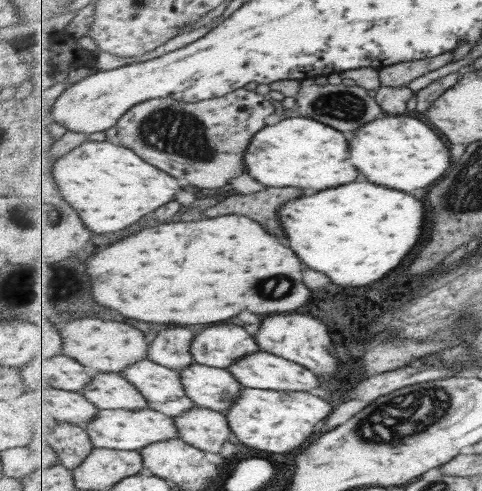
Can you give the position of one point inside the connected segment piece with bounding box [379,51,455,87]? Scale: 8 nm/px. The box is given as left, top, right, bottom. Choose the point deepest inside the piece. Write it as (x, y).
(399, 74)

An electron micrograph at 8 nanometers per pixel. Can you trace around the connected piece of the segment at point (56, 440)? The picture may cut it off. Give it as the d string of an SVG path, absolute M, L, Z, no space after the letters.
M61 423L49 433L50 448L58 454L59 463L71 470L79 467L94 451L93 441L84 426Z

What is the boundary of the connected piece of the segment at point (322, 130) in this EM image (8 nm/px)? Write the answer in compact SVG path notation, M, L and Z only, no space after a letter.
M299 115L267 126L247 150L247 172L265 186L295 186L325 190L349 184L359 178L357 168L349 160L347 138L331 125Z

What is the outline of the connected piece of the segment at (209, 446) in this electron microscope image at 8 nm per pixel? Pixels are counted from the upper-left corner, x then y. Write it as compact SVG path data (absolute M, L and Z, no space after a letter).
M195 407L174 418L180 439L202 449L208 455L217 454L233 438L225 413L210 408Z

